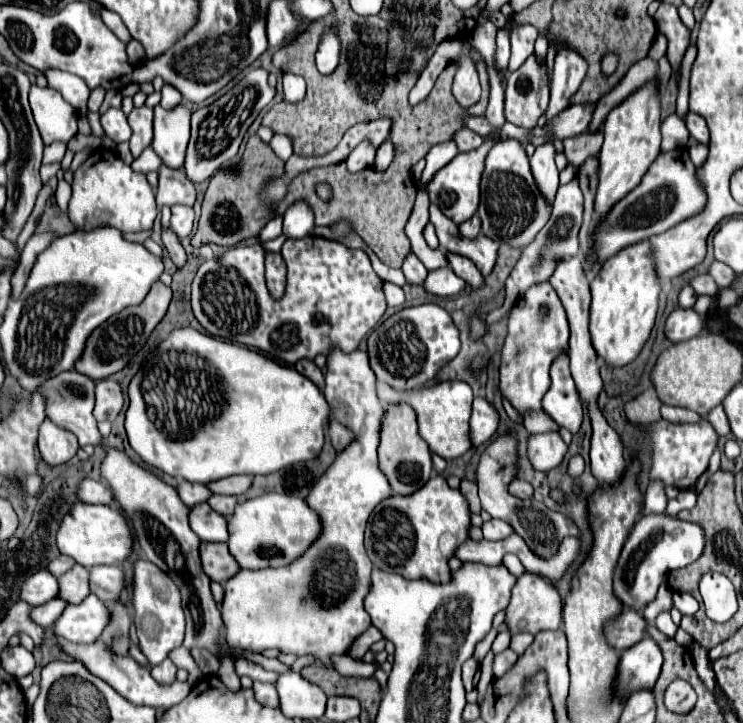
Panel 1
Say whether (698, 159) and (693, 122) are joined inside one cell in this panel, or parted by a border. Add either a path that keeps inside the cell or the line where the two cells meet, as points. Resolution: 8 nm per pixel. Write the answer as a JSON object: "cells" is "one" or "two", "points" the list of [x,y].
{"cells":"two","points":[[690,137],[695,138],[695,140],[697,140],[697,142],[700,142],[701,144],[708,145]]}

